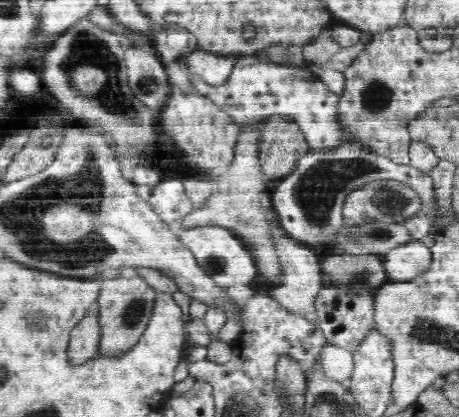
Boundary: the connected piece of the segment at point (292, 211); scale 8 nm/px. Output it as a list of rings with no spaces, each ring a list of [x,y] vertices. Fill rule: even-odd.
[[[342,143],[334,149],[309,150],[305,153],[294,171],[281,179],[277,190],[273,192],[273,205],[281,217],[283,230],[289,236],[313,247],[324,248],[331,243],[337,230],[345,226],[343,210],[347,198],[363,186],[380,180],[406,184],[421,195],[425,210],[429,211],[434,206],[433,183],[429,174],[410,164],[397,164],[389,157],[355,143]]]

